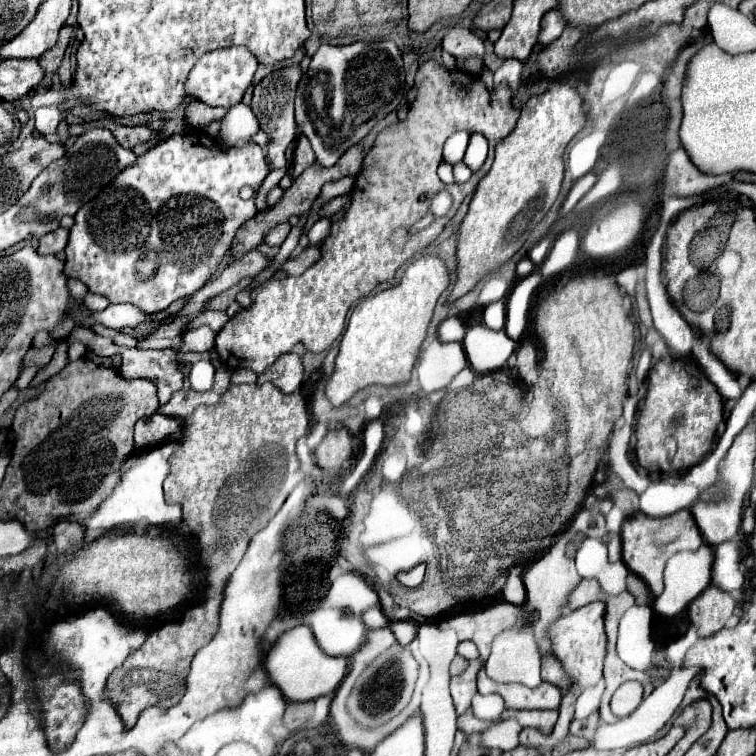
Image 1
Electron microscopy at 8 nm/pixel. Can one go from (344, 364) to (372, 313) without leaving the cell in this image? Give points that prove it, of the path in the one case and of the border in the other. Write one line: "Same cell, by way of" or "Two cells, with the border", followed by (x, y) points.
Same cell, by way of (352, 361)

